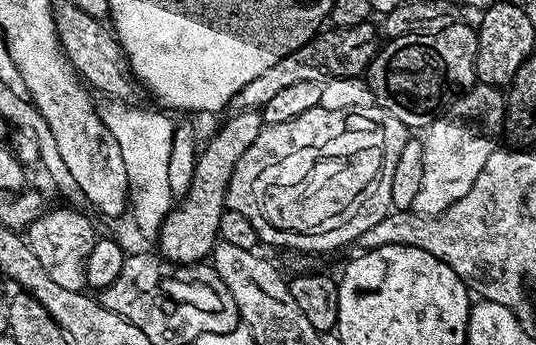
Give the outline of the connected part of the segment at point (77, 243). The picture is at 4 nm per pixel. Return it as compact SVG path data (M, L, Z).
M68 206L46 209L34 219L27 229L27 238L35 257L49 276L63 289L82 290L85 282L85 262L91 253L91 245L99 238L98 232L93 232L93 223L81 211Z

